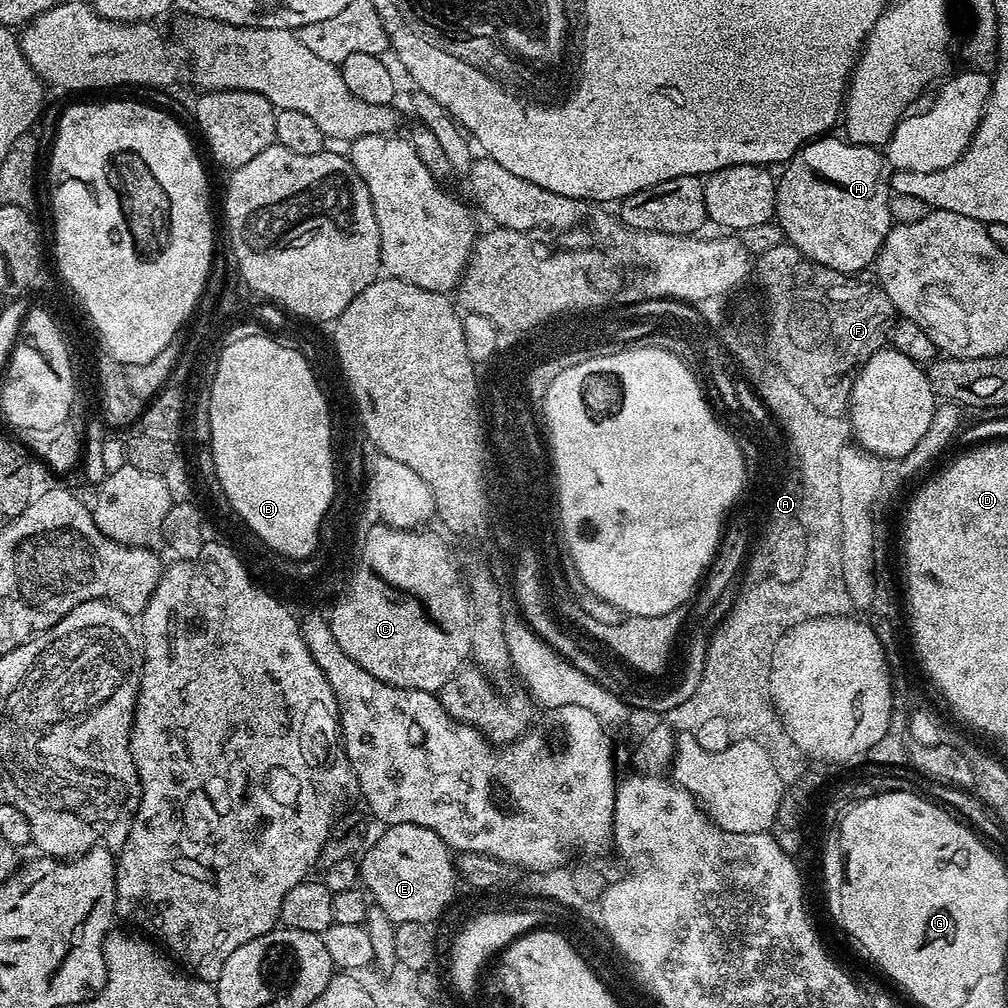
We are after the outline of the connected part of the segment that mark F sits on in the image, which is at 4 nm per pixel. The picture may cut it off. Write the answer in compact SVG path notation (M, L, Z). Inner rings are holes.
M787 242L774 246L774 250L766 250L766 253L761 261L761 275L768 285L769 296L772 296L772 352L776 352L776 360L780 360L784 372L812 396L816 408L824 408L824 412L840 412L840 409L848 412L850 392L840 385L840 379L847 372L855 373L865 360L885 347L886 333L894 320L894 309L890 298L886 298L886 290L882 290L879 283L867 284L860 280L864 278L830 270L830 266L806 258L806 254Z

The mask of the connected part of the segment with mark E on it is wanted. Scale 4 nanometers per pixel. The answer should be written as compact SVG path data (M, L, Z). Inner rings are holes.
M390 824L383 831L359 857L359 883L366 889L371 903L375 907L377 904L392 919L393 925L404 922L431 925L432 920L438 919L451 906L456 896L458 873L453 849L426 826Z

